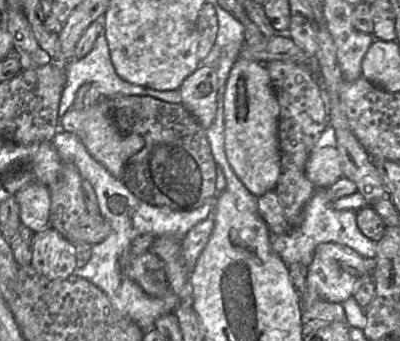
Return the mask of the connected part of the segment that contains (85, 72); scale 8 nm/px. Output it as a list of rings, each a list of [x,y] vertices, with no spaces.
[[[105,29],[100,32],[97,37],[94,46],[89,54],[81,60],[72,59],[66,62],[65,65],[65,75],[66,82],[64,89],[61,94],[60,104],[59,104],[59,116],[60,120],[63,118],[63,115],[73,107],[78,89],[86,83],[97,85],[100,91],[101,96],[112,97],[116,95],[136,95],[136,96],[150,96],[156,98],[160,101],[182,104],[182,98],[179,90],[172,91],[157,91],[145,86],[136,85],[122,79],[116,72],[110,55],[110,49],[107,44]]]

